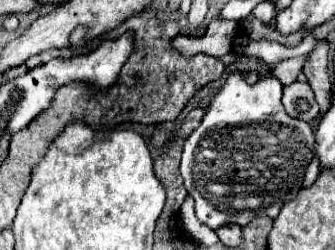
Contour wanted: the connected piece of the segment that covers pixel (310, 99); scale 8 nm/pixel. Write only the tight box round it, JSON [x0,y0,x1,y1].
[282,82,318,122]

